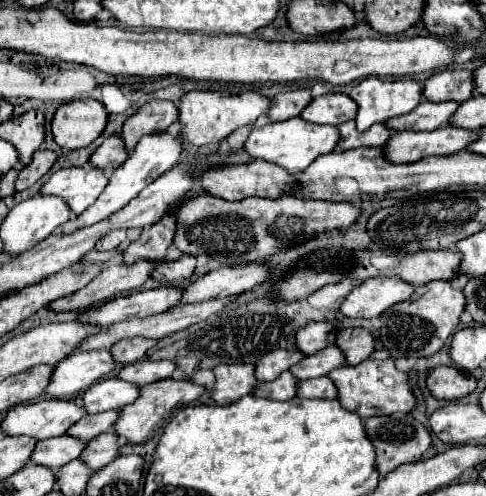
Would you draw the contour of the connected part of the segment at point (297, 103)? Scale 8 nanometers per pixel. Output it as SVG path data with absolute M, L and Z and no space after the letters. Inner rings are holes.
M296 89L296 91L278 93L272 97L266 117L270 117L270 121L284 121L284 119L298 117L310 101L312 101L310 89Z

